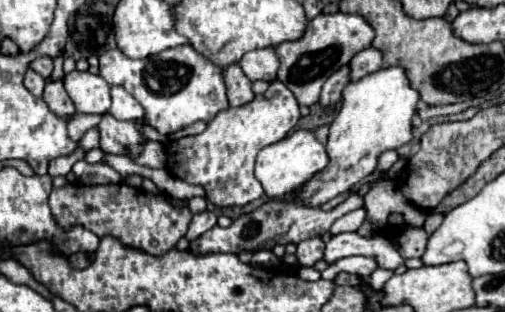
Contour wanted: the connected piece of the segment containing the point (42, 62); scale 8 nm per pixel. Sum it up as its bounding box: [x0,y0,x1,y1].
[30,57,52,77]

